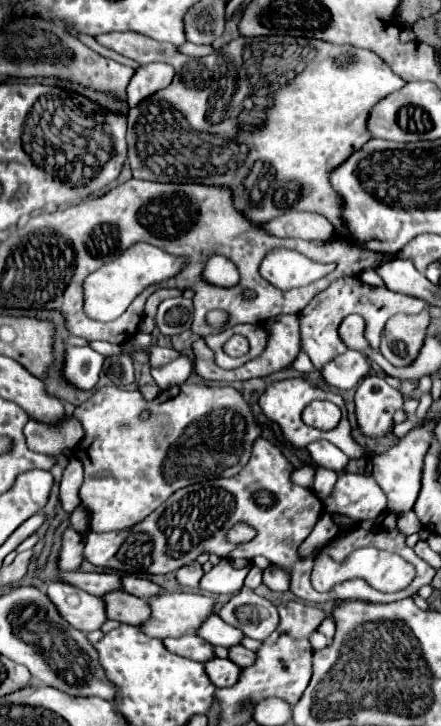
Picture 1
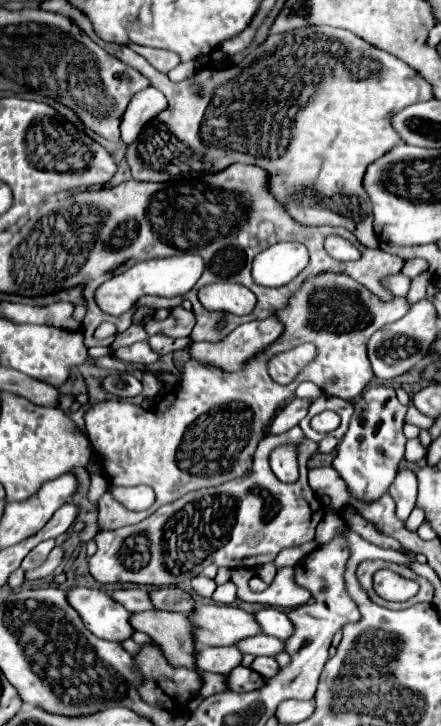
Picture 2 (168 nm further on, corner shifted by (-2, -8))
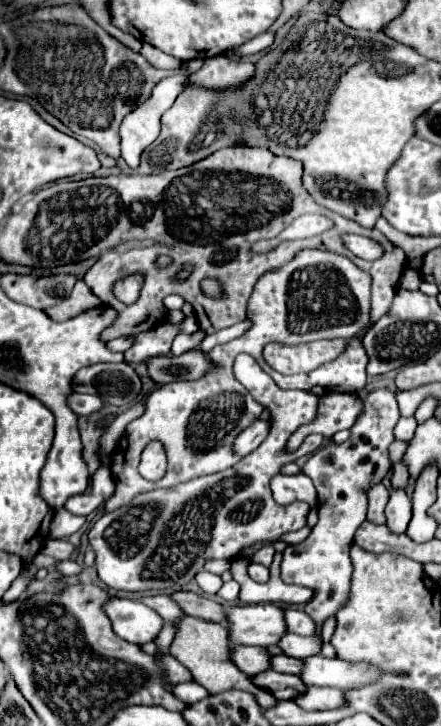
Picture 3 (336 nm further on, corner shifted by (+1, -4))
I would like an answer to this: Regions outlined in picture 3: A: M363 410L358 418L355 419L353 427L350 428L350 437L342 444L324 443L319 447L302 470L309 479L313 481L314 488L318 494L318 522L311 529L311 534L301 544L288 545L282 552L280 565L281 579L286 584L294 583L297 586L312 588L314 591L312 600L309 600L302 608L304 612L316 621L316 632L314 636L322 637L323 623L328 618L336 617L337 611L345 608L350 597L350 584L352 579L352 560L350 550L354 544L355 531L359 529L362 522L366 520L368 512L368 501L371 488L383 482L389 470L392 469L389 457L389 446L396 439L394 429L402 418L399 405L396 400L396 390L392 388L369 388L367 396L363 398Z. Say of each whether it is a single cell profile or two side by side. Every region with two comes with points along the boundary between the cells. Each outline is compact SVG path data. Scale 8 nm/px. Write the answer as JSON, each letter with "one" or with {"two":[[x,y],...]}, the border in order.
{"A":"one"}

